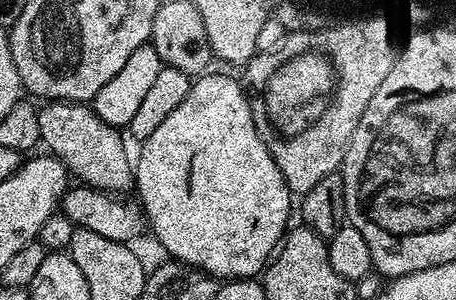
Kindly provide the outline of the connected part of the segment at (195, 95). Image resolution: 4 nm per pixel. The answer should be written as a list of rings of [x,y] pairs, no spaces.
[[[209,71],[198,76],[190,84],[187,99],[183,99],[183,103],[179,103],[179,107],[175,107],[175,111],[171,111],[171,115],[167,115],[167,119],[163,119],[162,125],[146,141],[140,142],[141,154],[138,157],[136,154],[135,157],[135,193],[138,193],[136,196],[139,198],[139,204],[145,214],[148,228],[151,233],[153,229],[158,243],[169,252],[166,254],[172,260],[180,261],[182,265],[191,265],[194,269],[199,269],[214,279],[253,279],[269,264],[286,236],[287,226],[290,224],[288,221],[291,190],[271,155],[271,151],[266,147],[264,138],[259,135],[259,131],[255,127],[249,98],[242,82],[238,78],[236,81],[233,77],[224,77],[221,73],[213,72]]]

